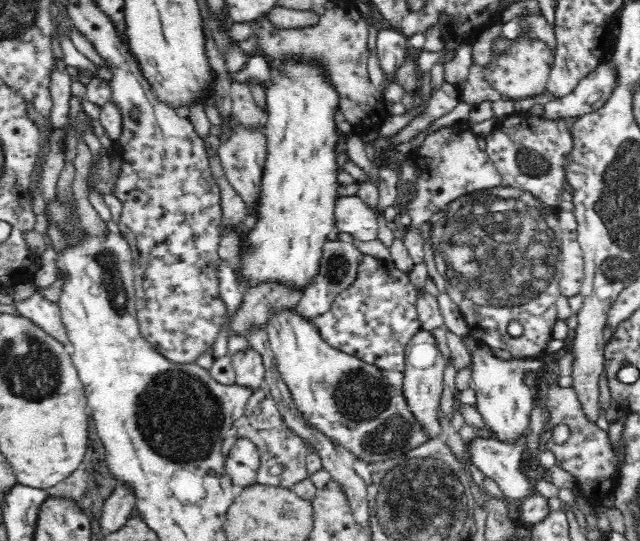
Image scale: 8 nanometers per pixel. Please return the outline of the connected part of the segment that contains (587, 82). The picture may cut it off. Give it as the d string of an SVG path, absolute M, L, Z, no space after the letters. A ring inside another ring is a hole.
M599 65L583 78L570 94L556 97L542 106L543 116L551 120L574 120L583 114L593 113L610 98L616 74L609 65Z

